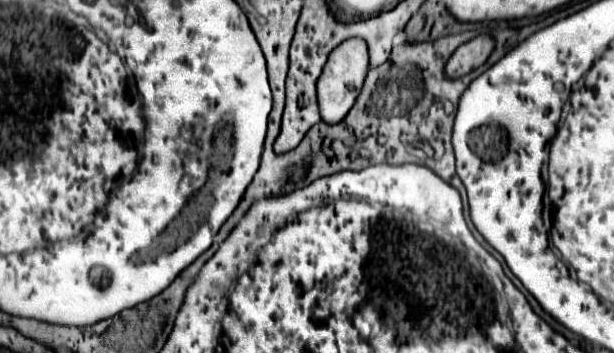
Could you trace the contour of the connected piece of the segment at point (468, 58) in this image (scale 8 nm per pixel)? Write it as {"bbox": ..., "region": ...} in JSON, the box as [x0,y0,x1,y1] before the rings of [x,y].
{"bbox":[445,35,495,77],"region":[[[477,35],[475,39],[463,43],[449,59],[445,73],[449,77],[463,77],[473,69],[481,67],[495,49],[495,39],[491,35]]]}

